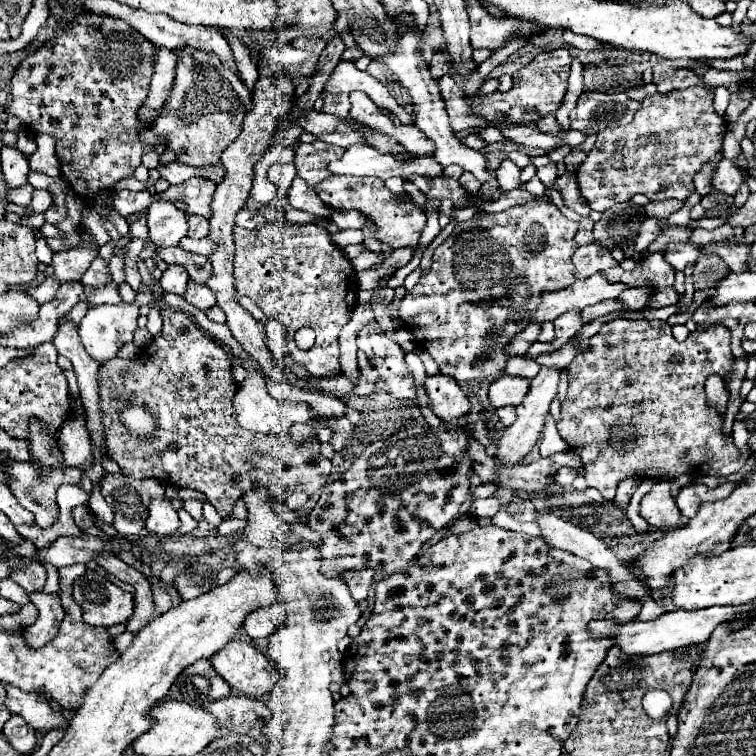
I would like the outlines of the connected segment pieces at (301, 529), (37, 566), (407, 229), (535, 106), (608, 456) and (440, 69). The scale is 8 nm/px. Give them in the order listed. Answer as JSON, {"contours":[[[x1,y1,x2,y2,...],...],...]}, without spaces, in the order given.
{"contours":[[[296,523,290,525,290,532,285,537,286,543,293,544,296,540,310,540,314,544,320,544,322,538,316,534,312,528,308,528,305,523]],[[28,562,24,570,12,570,10,578,16,584,20,584,28,594,42,592,44,582,46,582,46,570,40,562]],[[330,176,320,186,316,186,316,194,320,200,334,210,358,210,366,218,370,218,376,226,376,238,382,244,392,248,398,246,418,246,420,232,426,224,426,212,422,206,414,204,406,196,398,196,390,192,380,178,360,178,360,176]],[[560,48,554,52,538,54,530,64,514,72,514,86,508,92,492,92,486,96,472,96,472,108,476,114,484,116,486,120,504,120,508,124,528,124,540,118,540,114,556,112,562,104,568,86,568,72,570,72,572,58,568,50]],[[614,320,606,326,602,326,602,330,592,336,588,340,588,348,584,352,580,352,568,366,568,394,560,406,560,420,556,422,558,426,558,432,560,436,566,440,566,444,582,458,582,464,584,464,584,478,588,482,588,486,596,488,604,500,612,502,614,500,614,494,616,494,616,486,626,480,626,478,632,478,632,476,638,476,638,478,654,478,654,480,674,480,678,476,696,476,696,474,708,474,708,476,720,476,720,478,726,478,734,472,738,472,748,456,750,456,750,448,742,448,738,450,734,444,732,444,732,438,724,434,724,414,716,412,716,408,708,406,706,402,706,392,704,392,704,382,710,374,718,374,720,378,726,378,728,372,732,370,732,364,734,364,734,354,730,350,730,330,726,326,712,326,708,330,704,328,698,328,696,332,692,332,682,344,674,340,672,332,670,332,670,326,664,322,658,320]],[[444,50,436,52,436,54,432,56,432,60,428,62,428,66,430,66,430,74,432,74,434,80,442,78,444,74,450,72,450,60,448,60,448,54,446,54]]]}

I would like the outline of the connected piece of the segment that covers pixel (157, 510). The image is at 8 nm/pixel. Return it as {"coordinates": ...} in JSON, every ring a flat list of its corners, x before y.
{"coordinates":[[152,498,150,508,148,508,148,520,146,520,146,530,154,534,174,534,180,526,178,512,172,508,170,500,164,498]]}

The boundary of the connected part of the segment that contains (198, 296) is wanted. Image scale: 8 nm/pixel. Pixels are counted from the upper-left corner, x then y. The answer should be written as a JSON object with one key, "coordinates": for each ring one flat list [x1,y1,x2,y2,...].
{"coordinates":[[196,282,188,284,184,300,188,300,192,306,196,306,202,312,206,312,216,304,216,298,212,298,212,290,208,290,208,286,196,286]]}

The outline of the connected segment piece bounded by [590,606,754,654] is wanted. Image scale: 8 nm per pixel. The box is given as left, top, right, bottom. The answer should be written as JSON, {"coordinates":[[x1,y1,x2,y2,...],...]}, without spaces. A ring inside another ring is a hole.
{"coordinates":[[714,606,714,608,704,608,704,610,692,610,692,612,678,608,650,622,632,620,624,626,616,626,616,622,592,622,590,630,592,634,610,634,610,632,616,634,616,646,620,646,622,652,626,654,656,654,664,650,680,650,694,644,704,644,712,636,714,628,720,624,730,624,728,628,730,632,740,630,750,622,752,612,754,612,752,606]]}

